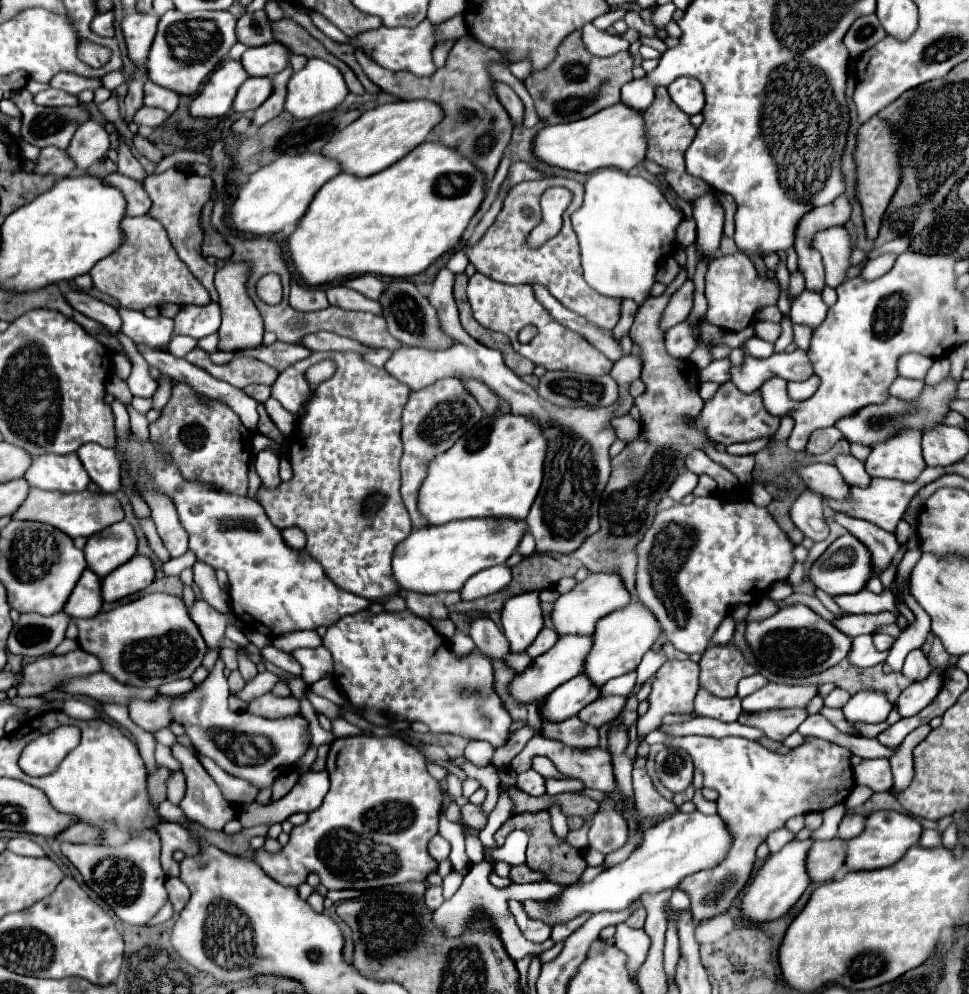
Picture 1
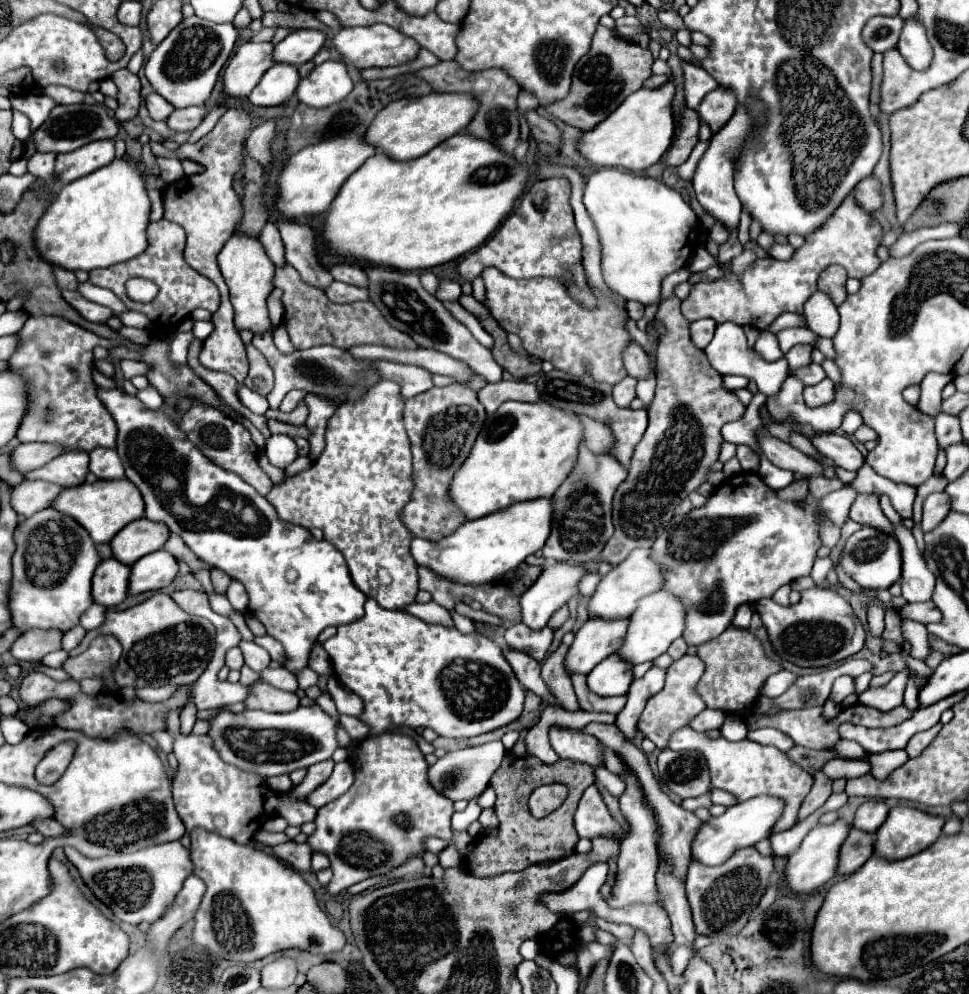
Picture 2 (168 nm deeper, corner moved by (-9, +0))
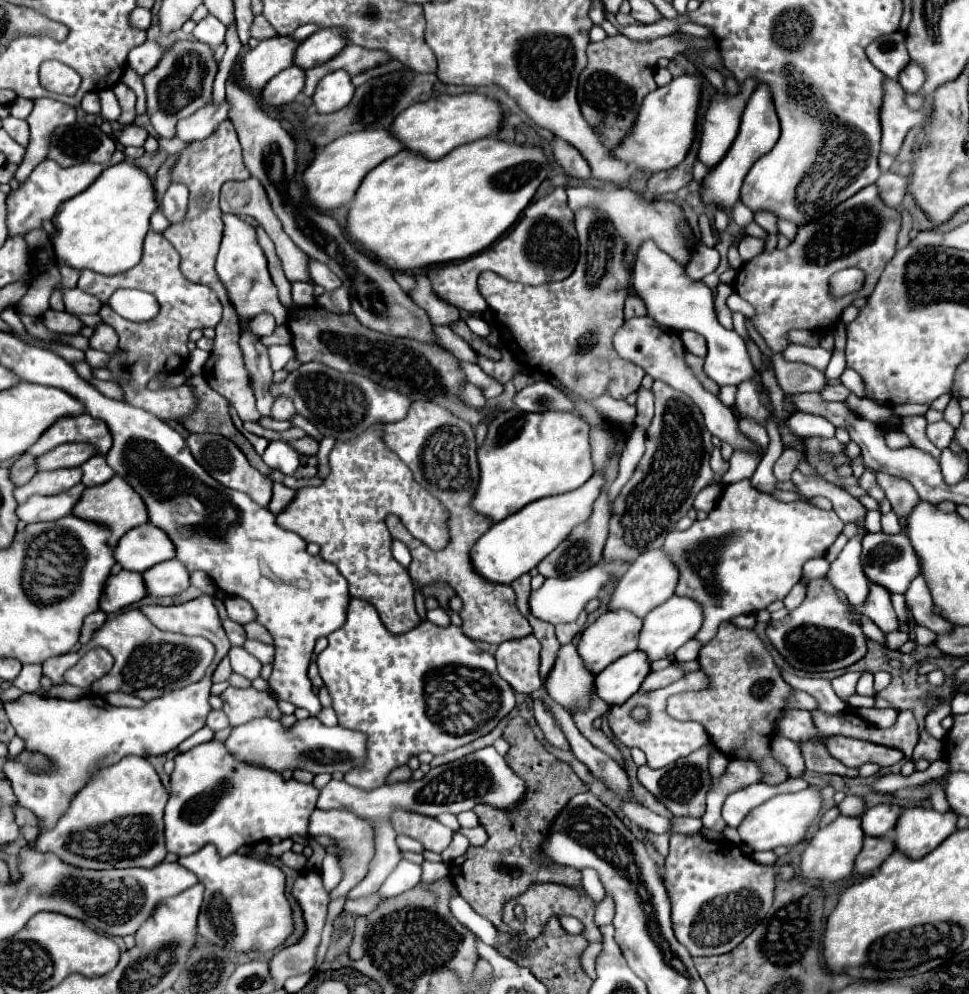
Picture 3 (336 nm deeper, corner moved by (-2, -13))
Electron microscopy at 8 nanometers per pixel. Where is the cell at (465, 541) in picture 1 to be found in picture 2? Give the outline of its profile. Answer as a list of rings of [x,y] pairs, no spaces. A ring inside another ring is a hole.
[[[552,498],[516,502],[510,508],[494,512],[482,520],[470,520],[462,524],[454,534],[442,538],[442,542],[414,538],[410,552],[418,566],[428,566],[444,578],[464,584],[494,582],[506,572],[516,570],[530,554],[536,554],[546,544],[552,530],[552,512]]]

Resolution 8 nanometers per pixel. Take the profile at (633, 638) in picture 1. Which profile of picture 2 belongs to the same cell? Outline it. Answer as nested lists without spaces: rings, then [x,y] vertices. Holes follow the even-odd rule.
[[[658,590],[646,598],[640,600],[640,606],[630,616],[630,626],[626,632],[626,640],[622,648],[618,650],[620,656],[630,660],[632,664],[642,664],[648,660],[656,660],[660,654],[668,650],[668,646],[682,636],[684,632],[684,618],[686,618],[686,606],[680,598],[666,590]]]

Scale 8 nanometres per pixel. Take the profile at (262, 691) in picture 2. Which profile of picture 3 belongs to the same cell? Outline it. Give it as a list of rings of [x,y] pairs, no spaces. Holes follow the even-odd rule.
[[[227,687],[221,693],[221,699],[223,699],[223,711],[229,717],[231,727],[243,725],[257,717],[269,717],[269,719],[283,717],[277,701],[269,693],[261,693],[253,687],[249,689]]]

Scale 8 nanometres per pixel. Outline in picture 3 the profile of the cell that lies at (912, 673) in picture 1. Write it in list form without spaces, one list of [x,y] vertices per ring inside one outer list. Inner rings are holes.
[[[871,583],[869,597],[867,597],[865,605],[859,607],[857,611],[867,615],[869,619],[873,619],[883,633],[899,631],[899,619],[893,611],[893,605],[891,605],[891,593],[887,589],[883,589],[881,585]]]

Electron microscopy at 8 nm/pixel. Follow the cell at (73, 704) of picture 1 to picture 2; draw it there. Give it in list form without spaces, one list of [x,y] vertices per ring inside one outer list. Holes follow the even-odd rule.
[[[156,732],[156,734],[152,734],[154,738],[156,738],[156,742],[160,744],[160,748],[166,752],[166,754],[170,754],[172,752],[172,744],[174,744],[174,736],[170,734],[170,732]]]

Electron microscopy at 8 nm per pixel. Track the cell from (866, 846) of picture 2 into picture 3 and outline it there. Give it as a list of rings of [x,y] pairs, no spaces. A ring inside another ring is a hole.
[[[865,837],[863,849],[855,859],[855,875],[871,875],[893,853],[893,843],[887,837]]]

